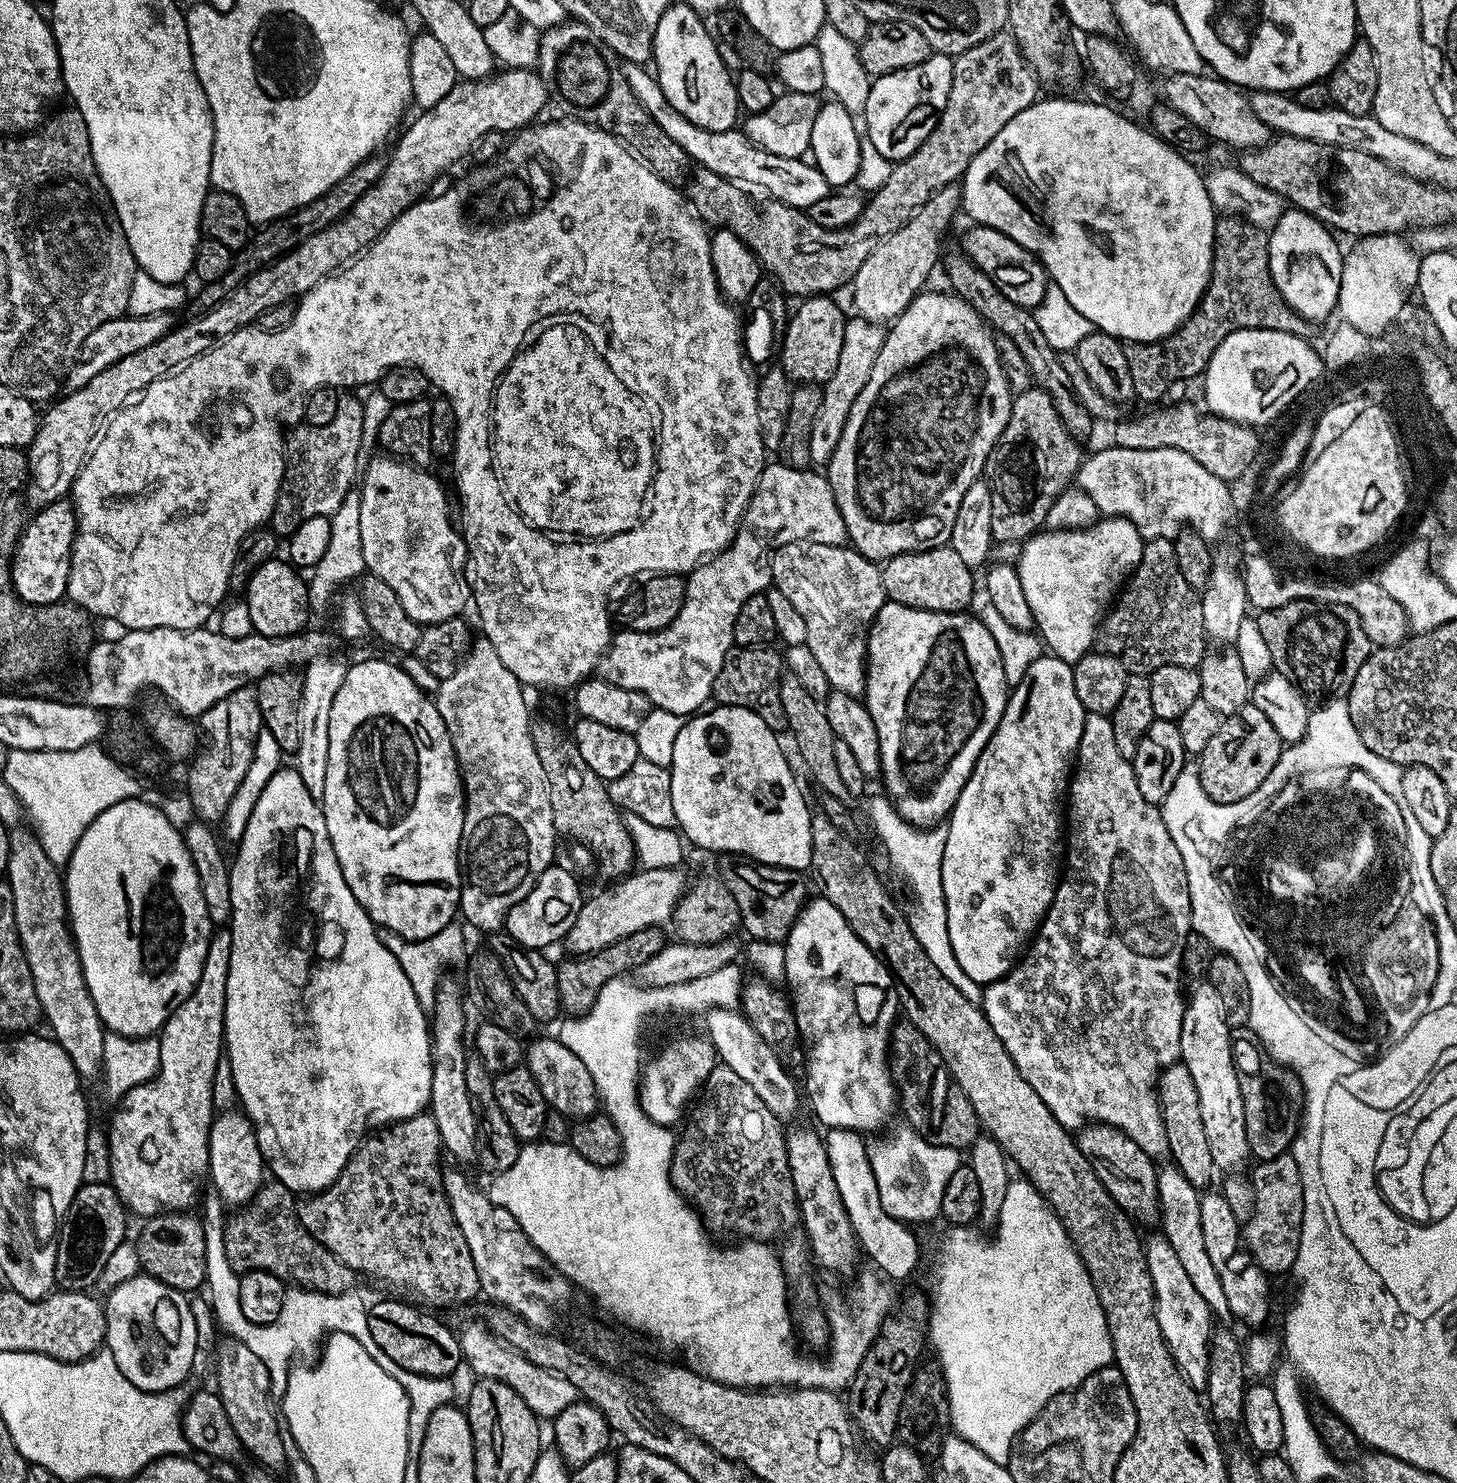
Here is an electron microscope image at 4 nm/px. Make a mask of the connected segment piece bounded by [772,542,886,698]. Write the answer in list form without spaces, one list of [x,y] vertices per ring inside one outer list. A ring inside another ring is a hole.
[[[797,542],[781,544],[772,554],[772,584],[778,590],[782,590],[782,594],[786,594],[786,598],[790,598],[791,604],[798,609],[798,614],[802,614],[806,618],[807,646],[810,654],[814,654],[814,659],[822,666],[822,671],[828,679],[829,689],[860,698],[864,695],[868,632],[872,628],[872,620],[870,618],[860,618],[860,620],[856,618],[856,586],[858,586],[856,570],[866,570],[866,578],[860,580],[860,584],[864,586],[864,606],[860,606],[858,612],[874,610],[876,616],[880,607],[886,603],[880,568],[866,557],[862,557],[860,564],[856,564],[855,548],[839,544]]]

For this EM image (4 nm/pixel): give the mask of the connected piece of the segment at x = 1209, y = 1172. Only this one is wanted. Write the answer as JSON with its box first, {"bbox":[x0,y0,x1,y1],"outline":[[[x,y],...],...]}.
{"bbox":[1158,1062,1214,1190],"outline":[[[1182,1062],[1171,1064],[1160,1073],[1158,1095],[1168,1143],[1167,1155],[1176,1159],[1173,1160],[1175,1167],[1197,1190],[1207,1189],[1208,1179],[1214,1175],[1210,1146],[1206,1142],[1206,1130],[1202,1126],[1202,1110],[1198,1110],[1198,1092],[1194,1087],[1194,1078],[1190,1078],[1190,1070],[1186,1070]]]}

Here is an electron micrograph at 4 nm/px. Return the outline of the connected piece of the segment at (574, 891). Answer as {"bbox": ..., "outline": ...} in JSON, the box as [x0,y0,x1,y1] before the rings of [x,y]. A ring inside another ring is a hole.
{"bbox":[502,866,582,950],"outline":[[[553,866],[547,868],[536,879],[536,885],[516,905],[508,911],[502,925],[517,940],[519,947],[525,950],[544,950],[547,944],[563,941],[565,934],[574,926],[574,918],[578,918],[578,910],[582,903],[580,888],[576,880],[564,868]]]}

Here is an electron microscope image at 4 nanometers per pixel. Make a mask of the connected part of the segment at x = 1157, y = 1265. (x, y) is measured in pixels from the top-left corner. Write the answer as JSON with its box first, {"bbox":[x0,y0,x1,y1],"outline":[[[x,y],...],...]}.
{"bbox":[1144,1234,1214,1390],"outline":[[[1163,1234],[1147,1238],[1144,1257],[1148,1260],[1150,1278],[1156,1295],[1156,1317],[1158,1326],[1166,1338],[1166,1346],[1178,1366],[1178,1370],[1191,1388],[1204,1390],[1208,1387],[1208,1346],[1214,1331],[1214,1315],[1208,1304],[1194,1290],[1194,1282],[1190,1282],[1190,1274],[1186,1274],[1178,1254],[1174,1254],[1174,1246]]]}

